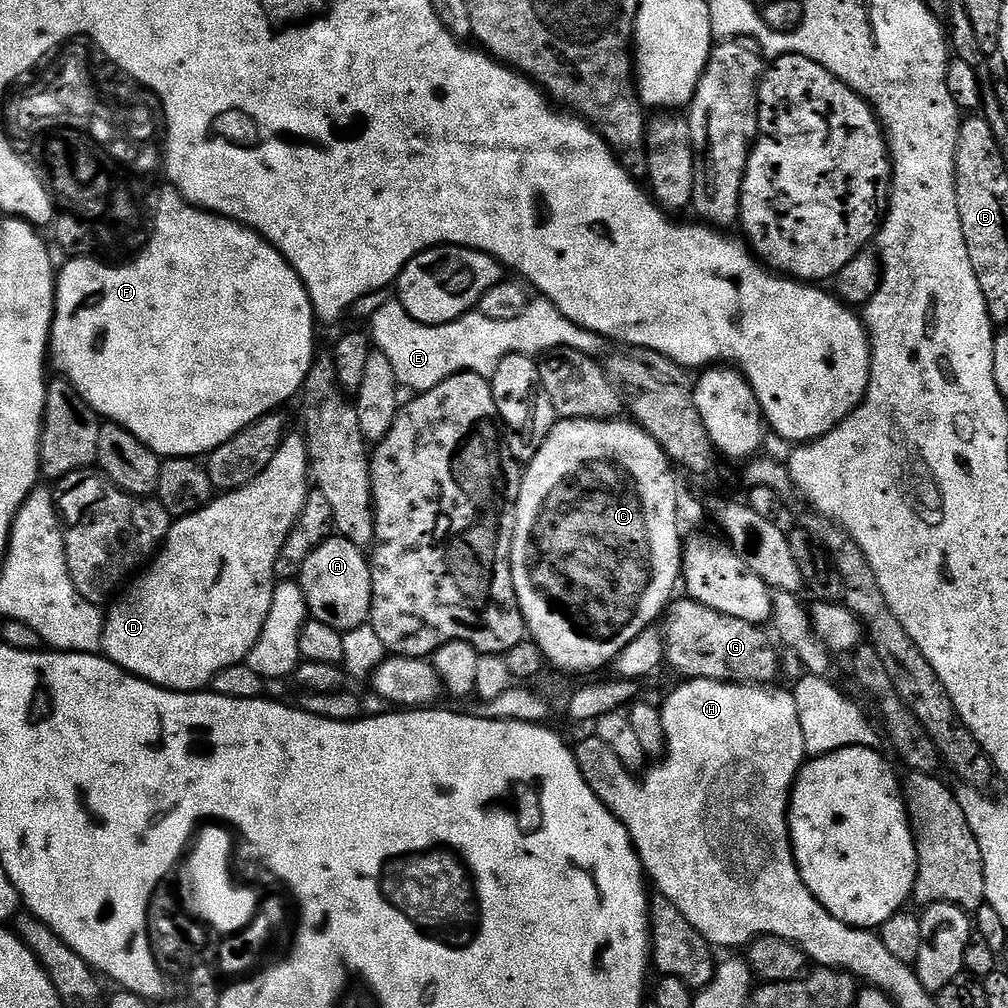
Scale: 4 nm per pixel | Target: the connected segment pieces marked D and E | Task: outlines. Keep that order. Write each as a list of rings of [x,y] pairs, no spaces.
[[[289,434],[270,466],[254,482],[217,495],[204,508],[173,523],[160,551],[127,585],[128,593],[112,609],[107,609],[103,655],[123,672],[172,692],[207,689],[219,672],[245,663],[262,634],[266,614],[270,614],[270,602],[278,583],[276,563],[286,538],[302,514],[309,491],[308,445],[303,435]]]
[[[392,298],[392,301],[390,301],[389,304],[382,305],[381,308],[373,314],[370,340],[371,343],[374,345],[375,351],[386,354],[386,358],[390,358],[390,366],[394,366],[394,378],[396,379],[397,385],[399,385],[401,389],[413,388],[411,391],[416,394],[434,390],[434,386],[438,386],[446,378],[450,378],[451,376],[453,376],[454,374],[458,374],[459,372],[473,372],[474,374],[478,374],[479,376],[486,376],[490,378],[498,370],[498,362],[502,362],[502,358],[506,358],[507,356],[535,357],[537,354],[547,354],[549,352],[552,352],[555,348],[573,348],[574,350],[578,350],[579,352],[586,353],[587,356],[596,358],[601,355],[599,352],[602,351],[604,347],[606,347],[606,341],[603,336],[598,335],[598,333],[596,332],[586,330],[582,326],[578,326],[574,322],[570,322],[570,318],[566,318],[564,315],[562,315],[561,312],[559,312],[557,308],[555,308],[554,305],[550,303],[550,301],[543,298],[533,299],[531,303],[529,303],[528,309],[525,310],[525,312],[521,314],[521,316],[519,316],[518,318],[513,318],[511,322],[494,322],[494,318],[486,318],[478,310],[473,310],[467,312],[465,316],[459,316],[458,319],[456,319],[454,322],[446,322],[445,324],[423,324],[422,322],[418,322],[414,318],[410,318],[410,314],[406,314],[406,310],[400,305],[399,299]]]

